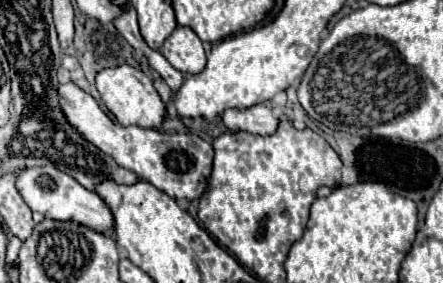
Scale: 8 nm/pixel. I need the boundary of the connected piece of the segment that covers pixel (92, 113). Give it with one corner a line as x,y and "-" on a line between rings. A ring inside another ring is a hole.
64,83
58,87
58,101
66,121
102,153
110,155
120,167
134,171
140,179
150,181
160,191
168,193
172,199
198,199
206,189
206,175
210,175
210,163
214,151
210,143
194,133
160,133
142,127
122,127
114,123
98,105
98,101
74,83

